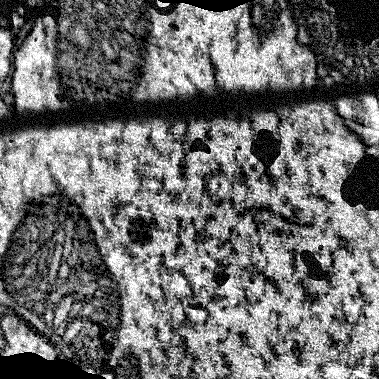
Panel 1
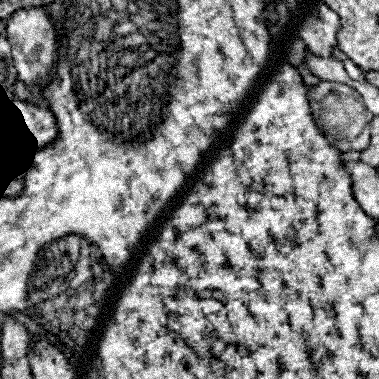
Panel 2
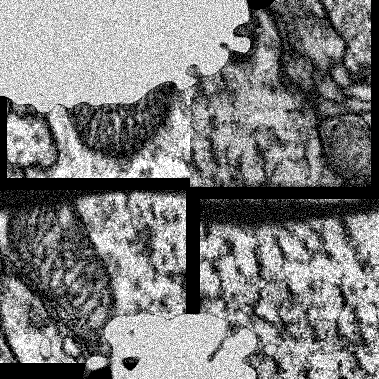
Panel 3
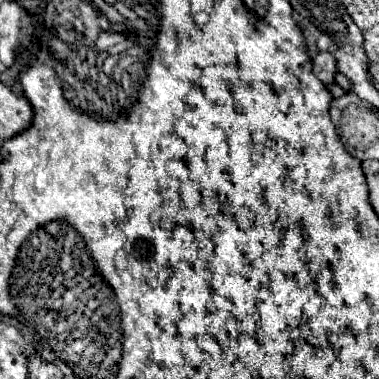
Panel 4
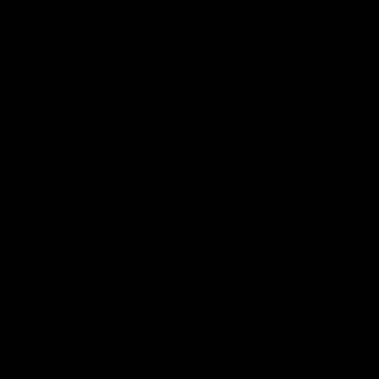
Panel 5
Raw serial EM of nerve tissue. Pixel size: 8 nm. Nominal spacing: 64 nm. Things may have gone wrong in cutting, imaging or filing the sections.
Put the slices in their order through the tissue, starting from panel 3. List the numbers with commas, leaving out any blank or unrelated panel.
3, 2, 4, 1

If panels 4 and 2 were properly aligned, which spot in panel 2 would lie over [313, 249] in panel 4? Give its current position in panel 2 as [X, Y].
[297, 241]

